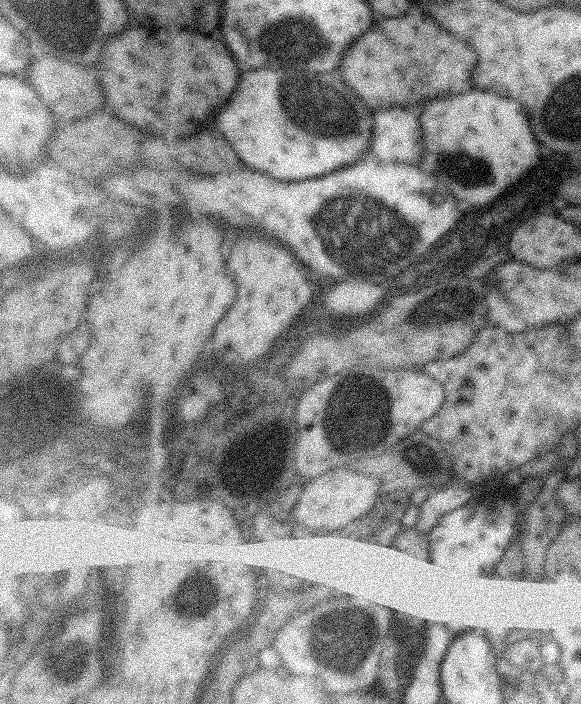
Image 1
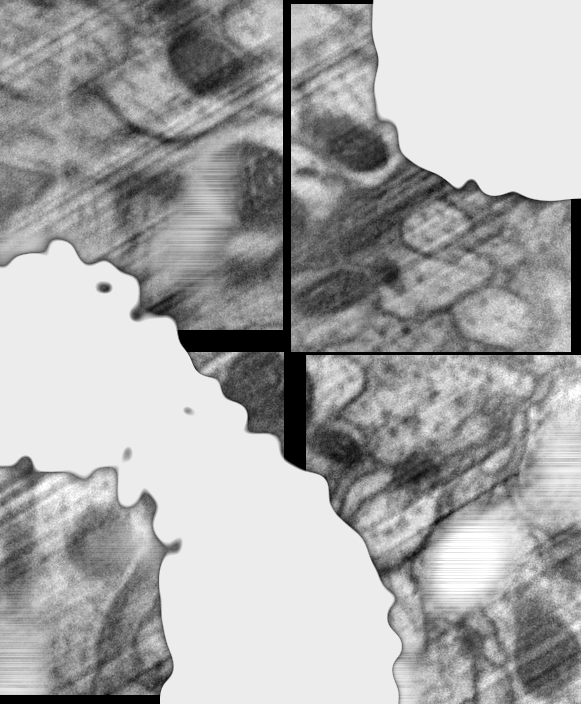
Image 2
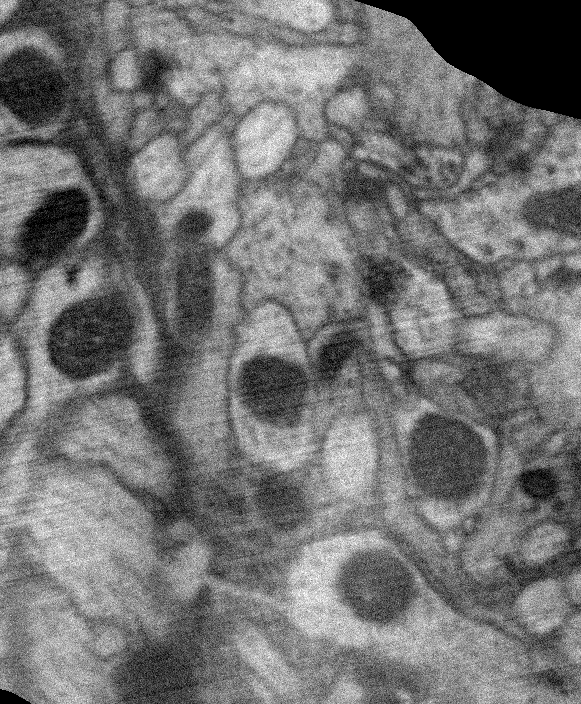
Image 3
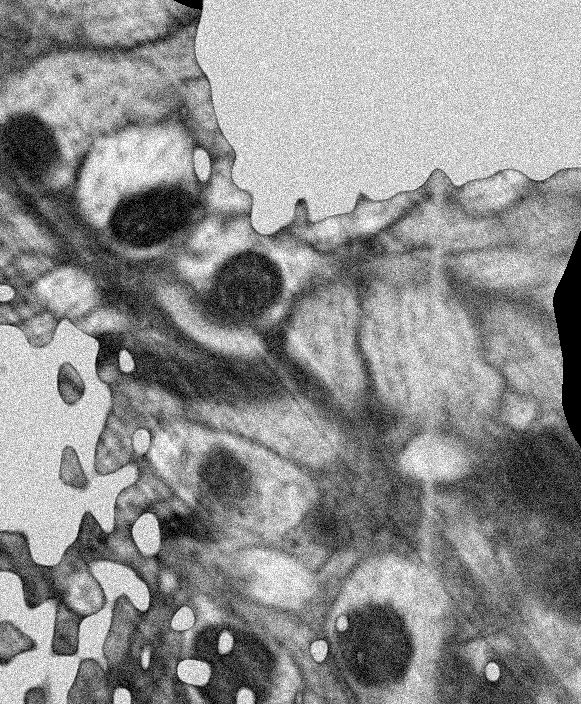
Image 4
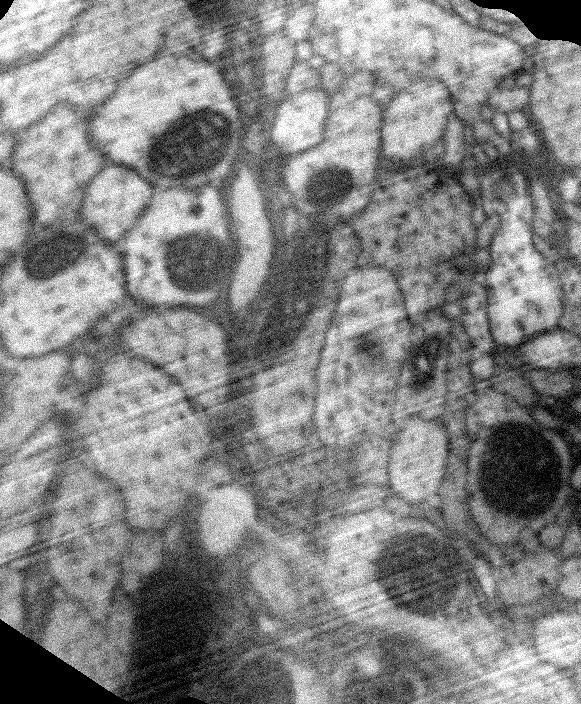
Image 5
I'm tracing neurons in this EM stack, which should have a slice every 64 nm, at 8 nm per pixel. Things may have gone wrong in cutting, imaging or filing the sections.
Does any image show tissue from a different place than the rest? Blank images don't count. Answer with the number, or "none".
none

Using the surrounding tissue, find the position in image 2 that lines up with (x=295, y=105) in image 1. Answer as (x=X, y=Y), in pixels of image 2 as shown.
(x=187, y=70)

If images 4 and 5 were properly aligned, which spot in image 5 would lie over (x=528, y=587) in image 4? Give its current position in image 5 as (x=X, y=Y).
(x=283, y=666)

